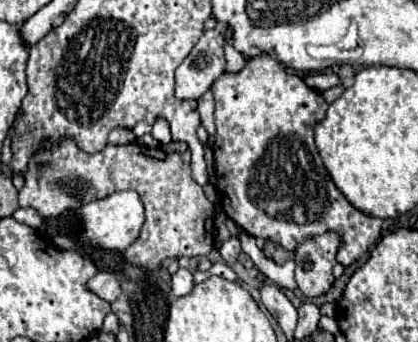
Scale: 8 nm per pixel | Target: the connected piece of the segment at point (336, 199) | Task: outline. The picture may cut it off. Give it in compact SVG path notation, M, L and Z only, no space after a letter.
M260 55L248 59L240 73L222 73L212 83L212 93L216 101L216 191L224 213L248 235L272 239L288 251L296 251L296 247L310 237L334 231L340 237L340 247L336 253L338 263L350 265L358 261L380 239L382 219L368 217L352 207L338 191L322 163L322 157L314 145L314 125L324 117L328 103L320 91L310 89L298 75L286 73L282 63L270 55Z

